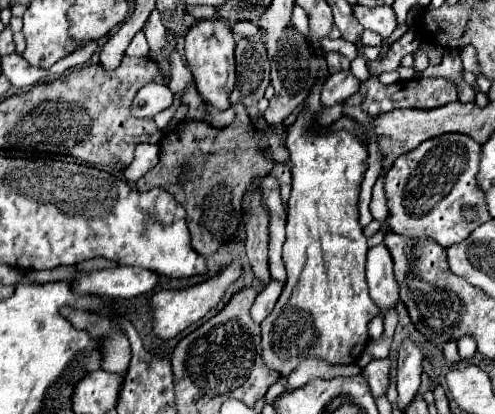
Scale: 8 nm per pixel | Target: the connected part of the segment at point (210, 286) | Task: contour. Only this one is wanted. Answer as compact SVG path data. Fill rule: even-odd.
M235 261L219 277L213 277L213 279L209 279L205 283L199 283L195 287L189 287L189 289L183 289L183 291L159 291L159 293L155 293L151 297L151 305L153 305L153 311L155 311L153 331L161 339L171 339L177 333L181 333L183 329L187 329L191 323L195 323L201 317L205 317L219 303L219 299L223 297L225 289L239 277L239 271L241 271L241 263Z

